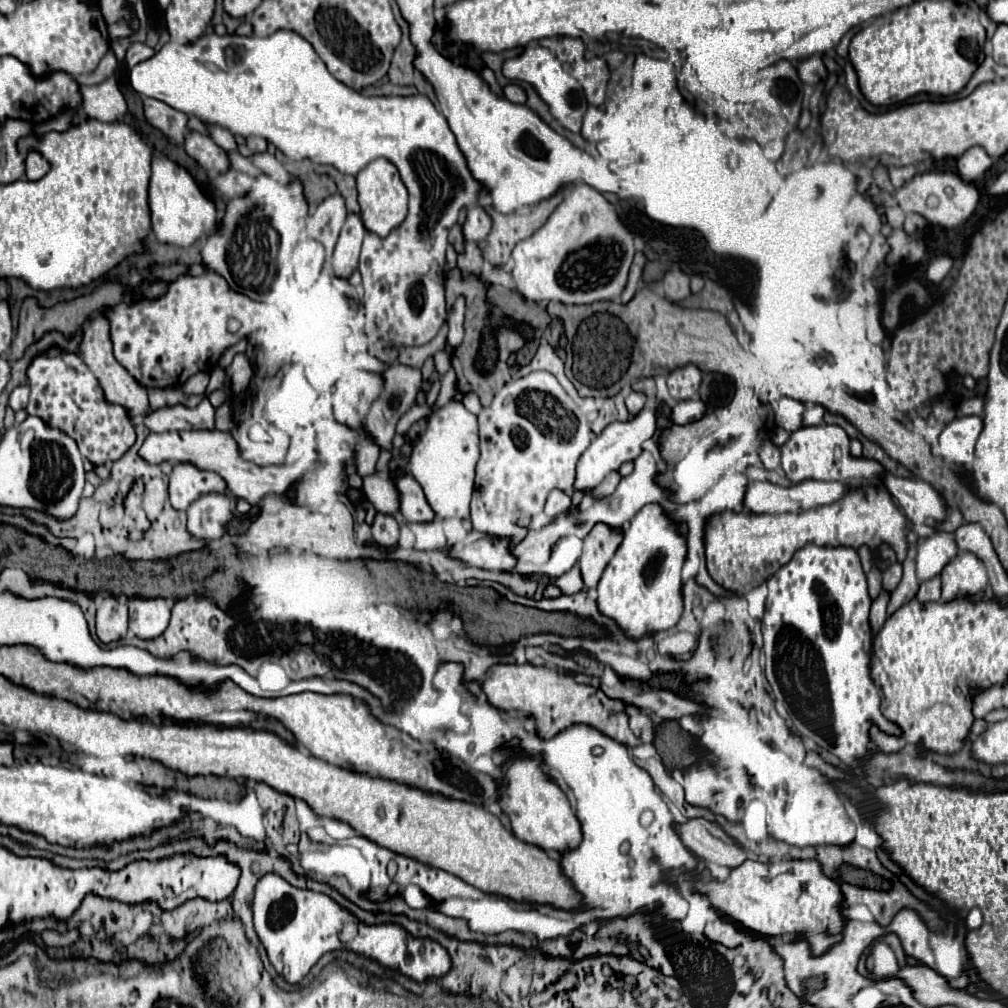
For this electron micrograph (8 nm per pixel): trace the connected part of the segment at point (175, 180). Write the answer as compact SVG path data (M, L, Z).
M166 158L152 160L152 180L150 180L150 212L152 212L152 232L160 242L174 246L192 246L196 240L218 228L216 204L200 190L190 172L176 162Z

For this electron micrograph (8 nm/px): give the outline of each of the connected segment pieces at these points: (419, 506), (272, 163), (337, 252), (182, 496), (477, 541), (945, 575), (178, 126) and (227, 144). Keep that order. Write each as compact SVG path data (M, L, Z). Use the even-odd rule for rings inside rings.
M402 476L396 478L396 488L400 492L400 514L408 520L408 522L430 522L434 520L434 510L430 508L422 486L410 476Z
M264 152L264 154L254 154L250 160L252 160L252 164L258 166L264 174L272 176L276 182L280 182L280 184L288 184L288 182L290 182L290 174L282 168L282 164L280 164L272 154L268 154L268 152Z
M350 214L342 226L342 232L340 232L338 244L334 248L334 256L332 256L332 268L338 278L346 280L356 270L364 234L366 234L366 228L364 228L360 216Z
M174 466L170 474L170 502L176 510L186 510L196 498L200 498L202 494L210 494L210 492L228 494L228 486L218 474L208 472L208 470L198 470L196 466Z
M478 530L468 532L468 536L462 542L450 546L448 554L468 566L484 570L512 572L516 568L516 558L508 548L506 538L496 538Z
M960 552L942 570L942 602L950 602L962 596L984 594L986 586L986 566L972 552Z
M144 98L144 116L146 122L152 124L154 128L158 128L172 144L182 146L184 144L184 136L188 132L186 124L188 124L188 116L166 106L164 102L158 102L154 98Z
M208 126L210 130L210 138L226 152L234 152L236 150L236 138L226 130L226 128L220 128L220 126Z

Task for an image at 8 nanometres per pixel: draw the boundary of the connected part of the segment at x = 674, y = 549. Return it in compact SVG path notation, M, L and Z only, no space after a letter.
M644 506L630 522L624 532L622 544L618 546L614 558L608 562L600 582L598 582L598 610L600 614L612 618L630 640L644 638L648 634L668 630L676 626L682 616L682 582L680 570L686 560L686 526L674 526L658 506Z

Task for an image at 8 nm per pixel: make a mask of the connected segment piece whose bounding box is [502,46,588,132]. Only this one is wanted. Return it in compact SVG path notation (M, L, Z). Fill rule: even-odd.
M526 46L520 56L510 58L510 60L504 62L502 74L504 74L508 80L522 80L522 82L532 84L532 88L538 92L538 96L542 98L542 102L548 104L550 114L552 114L566 130L570 130L570 132L580 132L580 128L582 128L582 118L584 118L584 114L586 114L588 102L586 102L584 96L580 94L580 92L582 92L582 86L578 84L578 80L576 80L568 70L564 70L562 62L556 58L556 54L554 54L552 50L542 48L542 46Z

